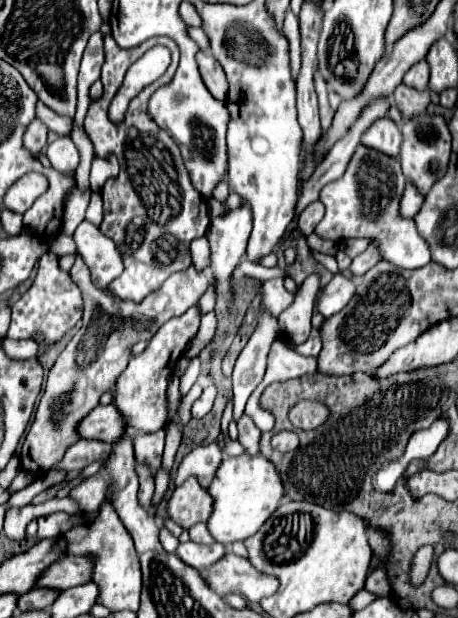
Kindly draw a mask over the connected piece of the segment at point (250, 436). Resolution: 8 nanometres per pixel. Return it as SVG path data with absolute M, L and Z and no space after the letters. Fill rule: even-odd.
M243 415L237 423L237 429L239 429L239 443L245 447L245 453L249 455L257 455L259 453L259 437L261 437L261 431L255 427L255 423Z

